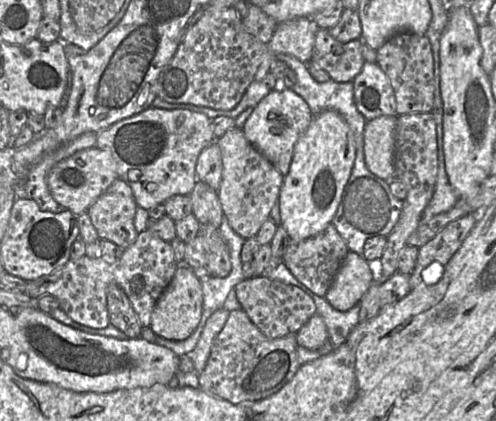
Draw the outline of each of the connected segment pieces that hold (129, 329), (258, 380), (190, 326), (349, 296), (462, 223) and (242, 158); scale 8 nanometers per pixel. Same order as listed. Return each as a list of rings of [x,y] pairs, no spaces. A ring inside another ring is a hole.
[[[116,284],[107,288],[107,306],[110,324],[128,338],[139,338],[142,326],[125,292]]]
[[[243,310],[230,312],[225,326],[211,348],[205,369],[199,374],[199,388],[231,404],[257,402],[278,392],[300,367],[296,333],[268,338]]]
[[[179,265],[172,281],[154,307],[150,328],[157,336],[166,340],[182,341],[187,339],[200,323],[203,312],[203,299],[200,278],[188,266]]]
[[[349,251],[324,297],[334,309],[348,311],[360,305],[373,282],[375,278],[365,258]]]
[[[466,214],[446,225],[436,236],[419,248],[415,268],[410,274],[410,289],[424,283],[424,271],[433,262],[445,266],[459,250],[473,229],[479,214]]]
[[[237,126],[217,139],[222,154],[222,180],[218,197],[231,228],[245,240],[256,237],[278,202],[284,176],[246,138]]]

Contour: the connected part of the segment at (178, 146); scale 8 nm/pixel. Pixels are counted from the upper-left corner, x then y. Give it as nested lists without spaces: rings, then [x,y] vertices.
[[[149,107],[148,109],[123,119],[97,134],[96,148],[109,150],[117,165],[118,178],[132,189],[139,207],[145,210],[164,204],[174,195],[189,196],[197,182],[196,164],[202,150],[216,139],[212,120],[202,113],[190,110],[166,110]]]

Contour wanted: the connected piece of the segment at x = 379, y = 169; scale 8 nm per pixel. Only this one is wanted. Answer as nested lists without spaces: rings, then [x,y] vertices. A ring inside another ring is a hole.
[[[380,116],[367,121],[364,129],[364,156],[368,170],[390,181],[395,178],[394,151],[397,117]]]

